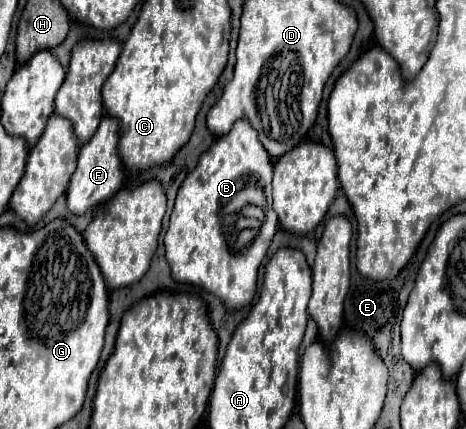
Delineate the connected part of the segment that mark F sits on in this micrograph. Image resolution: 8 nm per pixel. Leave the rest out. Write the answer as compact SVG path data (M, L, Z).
M104 115L94 137L82 145L80 155L78 155L78 167L70 179L66 199L68 199L68 209L72 213L82 215L88 209L94 209L96 205L108 201L120 189L122 179L124 179L124 169L118 157L118 141L120 141L120 135L116 127L116 119L112 119L110 115Z

